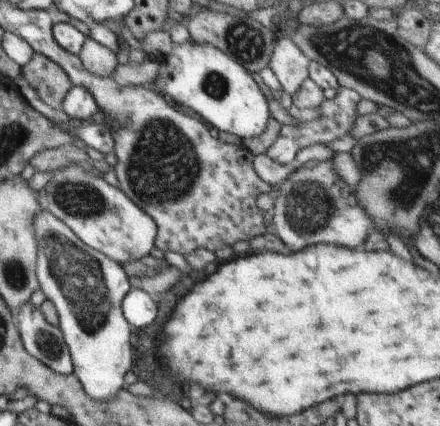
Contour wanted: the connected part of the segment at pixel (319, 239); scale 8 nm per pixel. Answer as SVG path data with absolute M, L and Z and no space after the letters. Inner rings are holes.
M331 160L298 166L297 170L291 174L291 178L287 178L279 188L274 190L273 197L275 234L294 252L316 244L334 244L334 246L344 246L344 248L358 248L358 246L362 246L362 242L372 231L371 218L358 204L351 188L334 172Z

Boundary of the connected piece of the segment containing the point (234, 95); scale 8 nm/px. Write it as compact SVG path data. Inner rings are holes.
M186 41L173 46L168 57L156 56L159 72L147 86L162 96L170 96L182 109L200 117L218 131L230 132L240 138L252 138L266 130L270 116L268 100L260 86L238 61L208 43Z

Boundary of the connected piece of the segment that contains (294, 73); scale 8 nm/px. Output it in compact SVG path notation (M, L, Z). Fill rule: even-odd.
M277 36L269 67L276 74L282 90L292 96L302 82L309 78L309 64L309 58L306 58L291 37Z

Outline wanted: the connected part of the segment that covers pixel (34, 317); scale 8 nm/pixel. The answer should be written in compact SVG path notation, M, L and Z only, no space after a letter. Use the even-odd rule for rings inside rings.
M26 301L13 315L24 348L55 373L73 373L73 362L59 325L50 324L38 307Z

